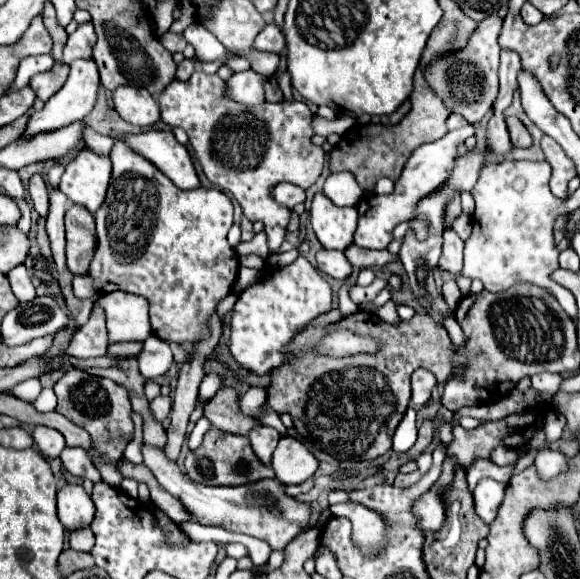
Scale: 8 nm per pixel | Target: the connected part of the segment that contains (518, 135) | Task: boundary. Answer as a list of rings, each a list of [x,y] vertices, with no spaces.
[[[514,116],[506,118],[506,126],[510,132],[510,140],[516,148],[530,148],[532,146],[532,136],[518,118],[514,118]]]

